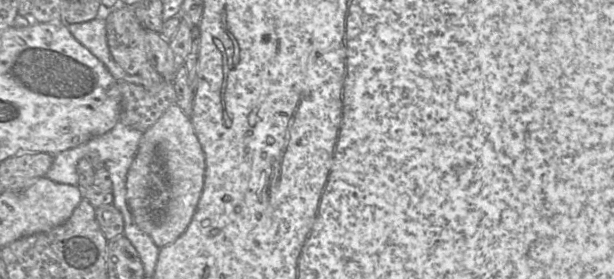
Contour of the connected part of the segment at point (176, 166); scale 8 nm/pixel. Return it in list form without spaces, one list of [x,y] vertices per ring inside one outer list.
[[[176,104],[171,105],[143,133],[142,139],[155,145],[165,167],[165,179],[163,190],[158,193],[159,197],[152,196],[145,211],[134,215],[134,221],[159,248],[162,248],[176,241],[186,231],[196,211],[204,183],[204,152],[195,133],[191,116],[186,115]]]

